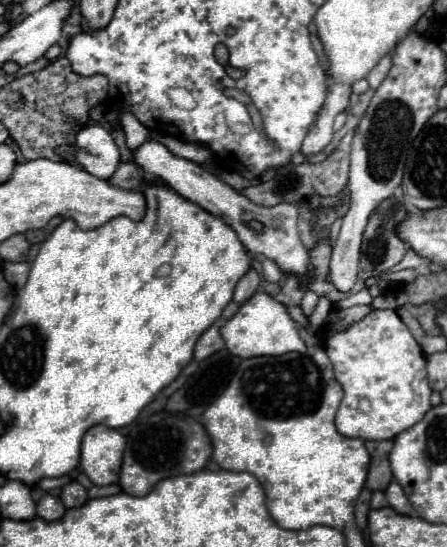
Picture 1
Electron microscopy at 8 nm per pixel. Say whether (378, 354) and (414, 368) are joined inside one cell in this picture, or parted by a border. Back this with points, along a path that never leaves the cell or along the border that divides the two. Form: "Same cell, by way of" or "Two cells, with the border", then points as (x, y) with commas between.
Same cell, by way of (412, 371)

